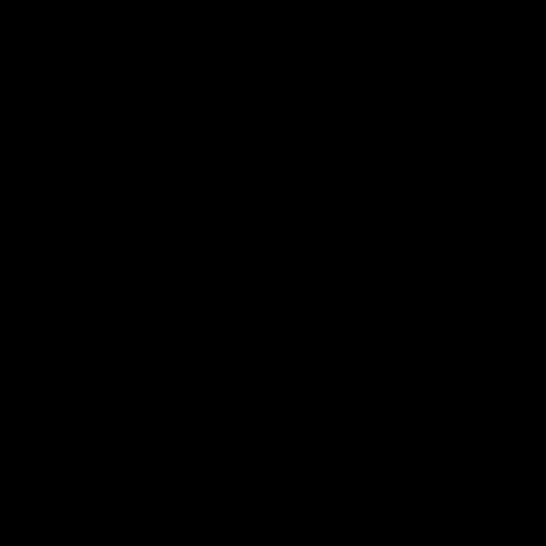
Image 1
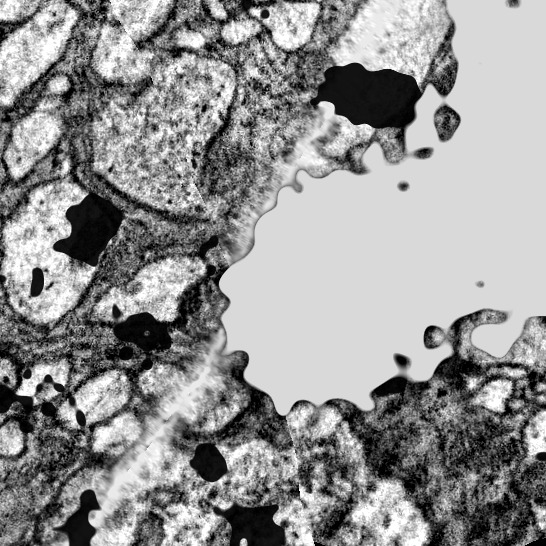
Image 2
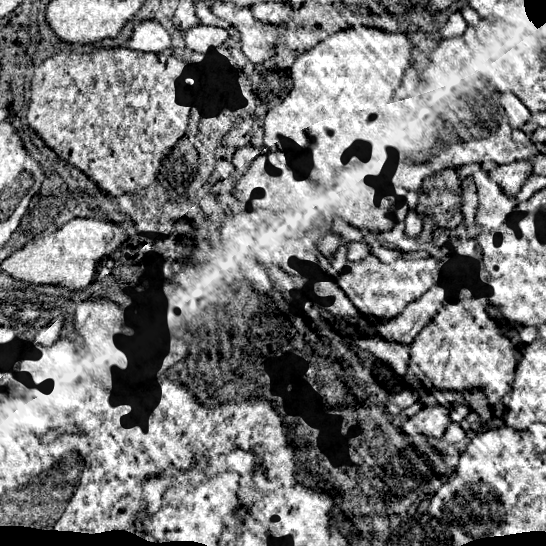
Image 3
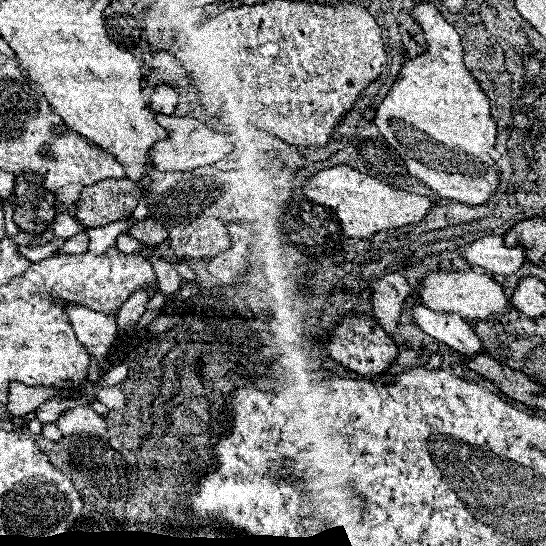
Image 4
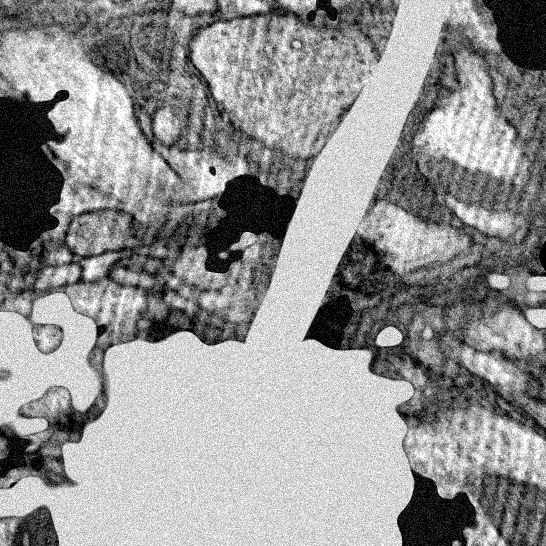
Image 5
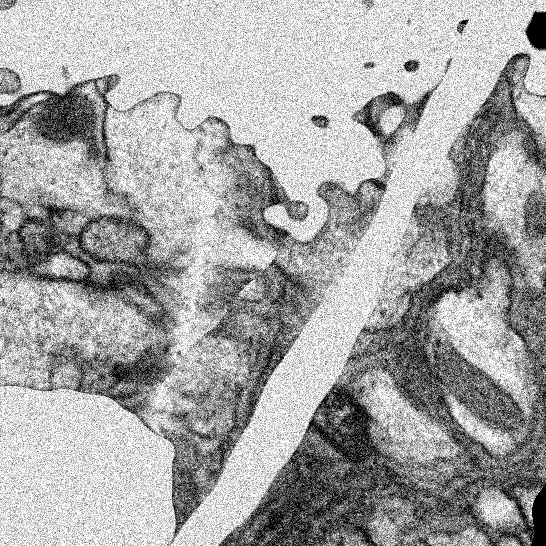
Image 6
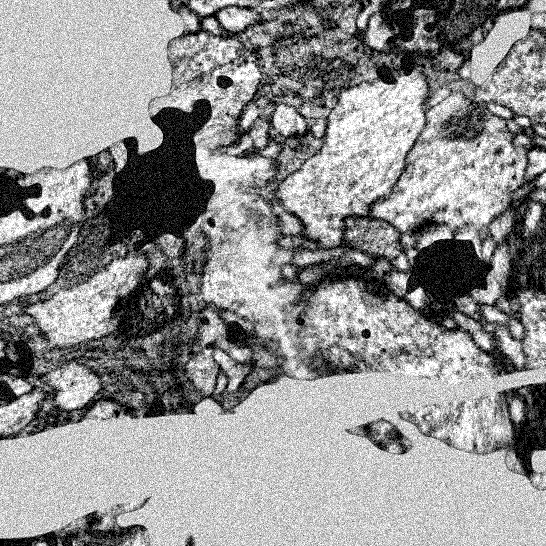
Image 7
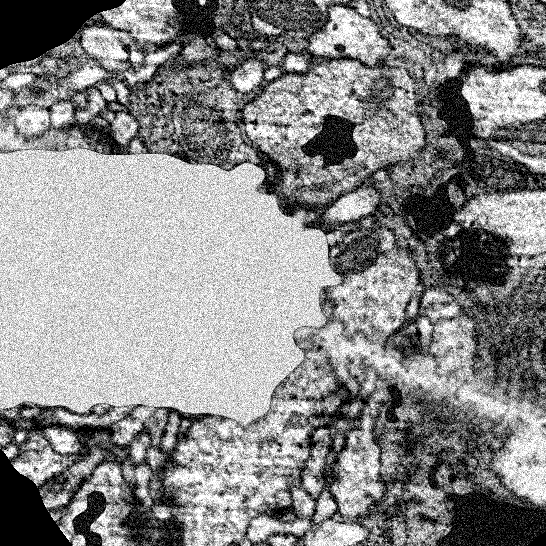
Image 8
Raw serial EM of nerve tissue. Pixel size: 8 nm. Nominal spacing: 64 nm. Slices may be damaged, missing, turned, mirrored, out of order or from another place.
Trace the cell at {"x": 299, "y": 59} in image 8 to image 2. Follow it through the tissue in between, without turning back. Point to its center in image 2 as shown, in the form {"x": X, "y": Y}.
{"x": 185, "y": 38}

